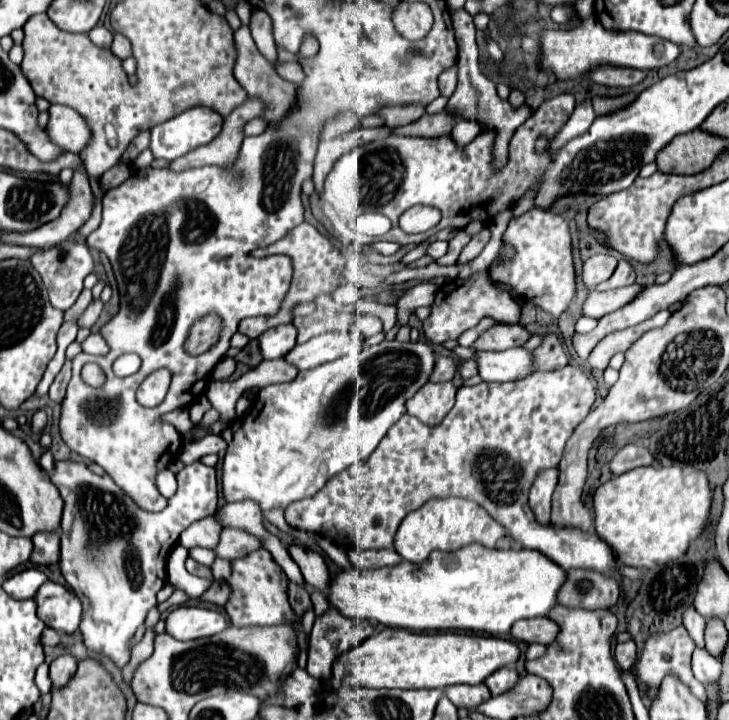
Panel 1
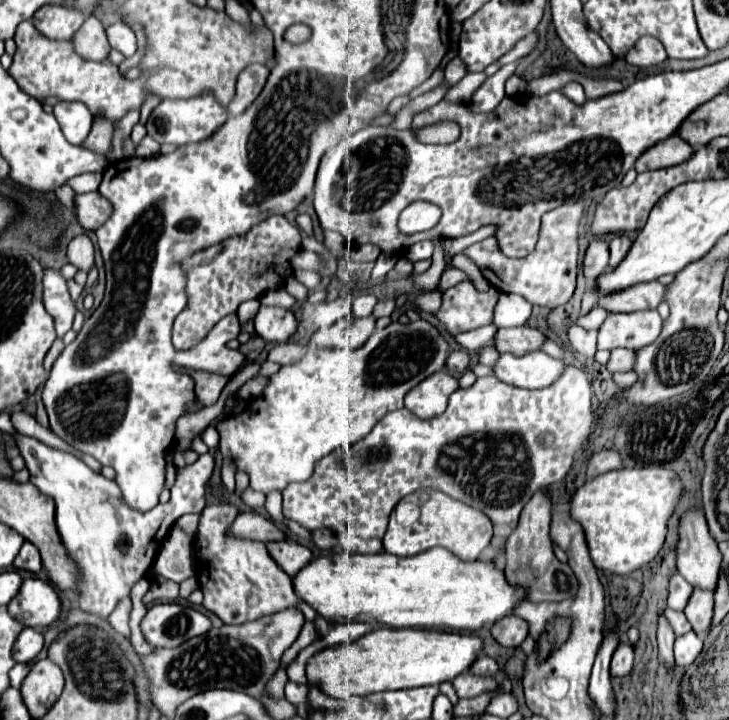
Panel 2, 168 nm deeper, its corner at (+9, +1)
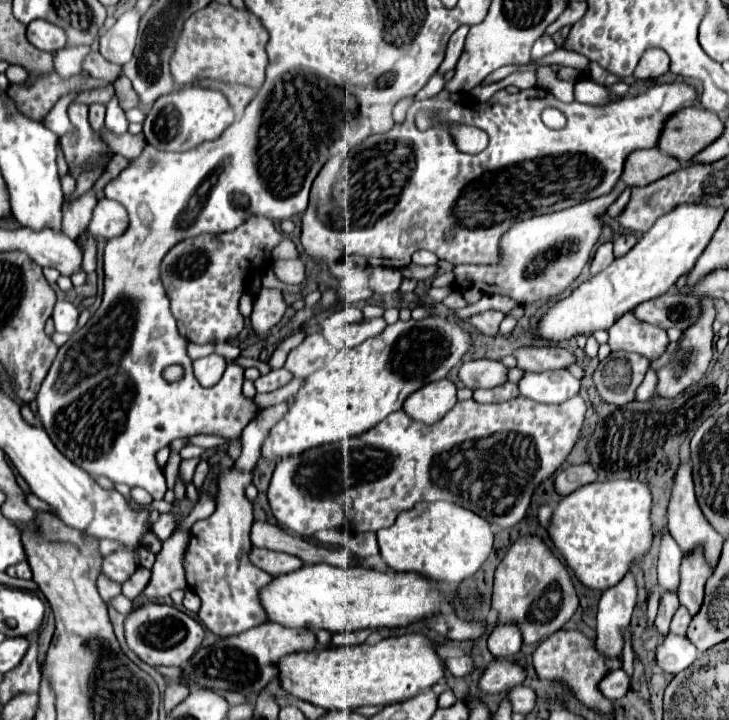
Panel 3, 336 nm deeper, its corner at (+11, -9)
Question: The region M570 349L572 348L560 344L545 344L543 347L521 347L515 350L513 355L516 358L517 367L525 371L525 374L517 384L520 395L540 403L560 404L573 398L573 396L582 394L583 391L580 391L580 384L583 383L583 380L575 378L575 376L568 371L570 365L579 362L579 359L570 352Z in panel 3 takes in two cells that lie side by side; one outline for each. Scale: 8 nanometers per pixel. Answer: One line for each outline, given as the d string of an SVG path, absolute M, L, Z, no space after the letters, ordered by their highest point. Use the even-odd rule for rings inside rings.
M545 344L543 347L521 347L513 352L517 367L525 372L545 372L568 369L579 359L570 352L570 347L560 344Z
M568 369L525 372L517 384L521 396L545 404L560 404L582 394L580 384Z

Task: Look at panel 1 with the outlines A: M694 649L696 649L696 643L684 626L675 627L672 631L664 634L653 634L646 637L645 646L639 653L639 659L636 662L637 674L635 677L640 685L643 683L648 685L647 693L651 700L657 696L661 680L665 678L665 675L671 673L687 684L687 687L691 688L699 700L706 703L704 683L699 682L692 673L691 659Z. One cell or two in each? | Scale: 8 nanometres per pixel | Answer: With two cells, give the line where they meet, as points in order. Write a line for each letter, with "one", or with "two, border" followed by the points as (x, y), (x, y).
A: one

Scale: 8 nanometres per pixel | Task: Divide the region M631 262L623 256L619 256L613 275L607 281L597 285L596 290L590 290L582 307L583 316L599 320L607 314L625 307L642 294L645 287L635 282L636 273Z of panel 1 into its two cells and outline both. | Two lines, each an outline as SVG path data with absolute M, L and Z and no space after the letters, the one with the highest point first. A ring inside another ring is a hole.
M619 256L618 264L613 275L607 281L603 281L603 283L597 285L596 291L603 292L632 285L636 281L636 273L633 270L631 262L631 260L627 260L623 256Z
M636 282L626 287L603 292L590 290L582 307L583 316L594 317L594 319L599 320L601 317L625 307L638 298L638 295L642 294L644 290L645 287Z

